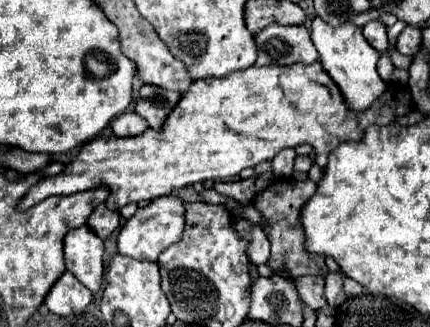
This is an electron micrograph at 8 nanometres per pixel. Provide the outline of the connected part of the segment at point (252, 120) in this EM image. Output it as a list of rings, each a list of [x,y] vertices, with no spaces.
[[[320,62],[310,66],[296,64],[296,66],[250,66],[248,70],[238,70],[236,74],[228,74],[228,78],[202,78],[194,80],[194,84],[182,92],[176,110],[164,120],[160,130],[144,130],[140,136],[100,136],[82,146],[78,156],[64,168],[58,176],[46,176],[38,184],[34,184],[24,198],[20,198],[16,210],[24,212],[34,204],[42,202],[54,194],[72,194],[80,192],[82,188],[98,188],[106,186],[110,196],[106,198],[106,206],[110,210],[118,210],[130,202],[152,200],[162,194],[170,194],[174,188],[184,188],[190,184],[206,182],[206,180],[224,180],[240,174],[240,170],[248,166],[256,166],[260,162],[272,160],[282,148],[296,148],[300,144],[310,144],[316,152],[316,164],[320,168],[326,166],[328,154],[340,142],[360,142],[364,138],[364,130],[370,124],[390,124],[392,118],[404,116],[410,112],[412,98],[404,88],[388,88],[380,100],[374,102],[364,112],[352,112],[344,106],[340,90],[334,86],[332,78],[322,70]]]

